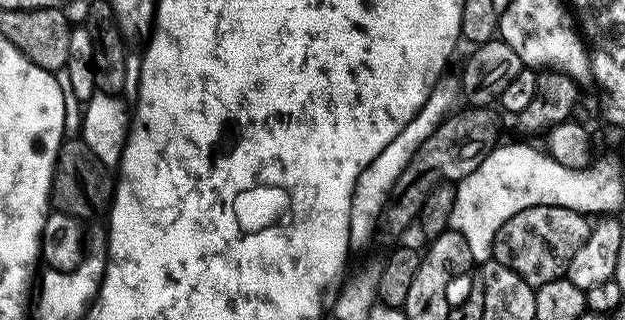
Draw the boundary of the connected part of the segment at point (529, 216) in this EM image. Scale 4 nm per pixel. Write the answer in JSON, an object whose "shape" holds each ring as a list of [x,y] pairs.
{"shape":[[[547,205],[523,209],[523,213],[515,213],[515,217],[508,219],[499,229],[493,242],[493,259],[512,267],[523,281],[536,289],[568,272],[571,257],[575,257],[579,245],[587,241],[590,230],[590,220],[578,211]]]}

